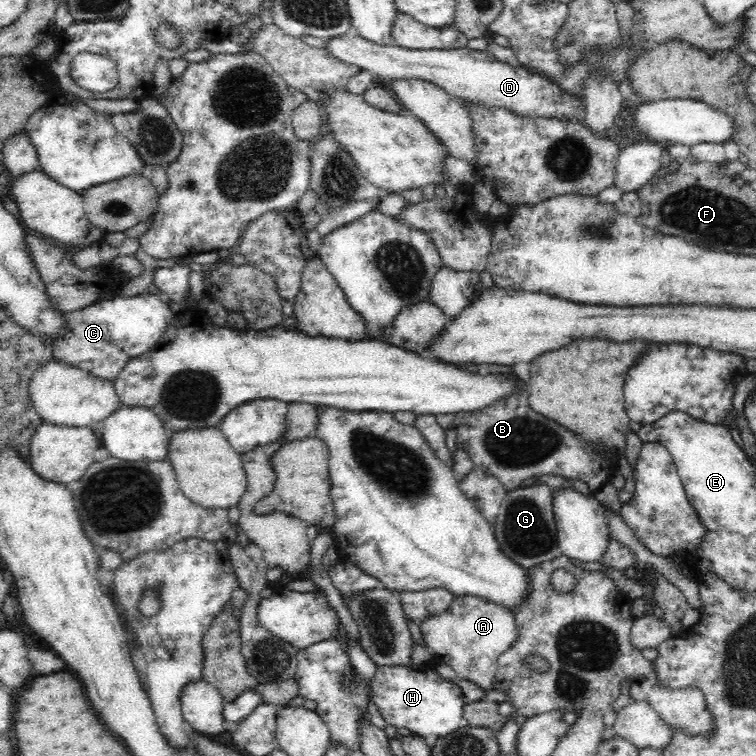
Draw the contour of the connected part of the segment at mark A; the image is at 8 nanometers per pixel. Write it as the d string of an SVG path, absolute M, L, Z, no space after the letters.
M479 596L456 597L444 612L423 618L419 628L425 646L440 658L440 663L452 667L458 676L475 682L485 692L494 686L498 656L518 637L513 611Z

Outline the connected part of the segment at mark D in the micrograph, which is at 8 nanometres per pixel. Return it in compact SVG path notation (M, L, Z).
M347 35L330 37L327 40L325 50L335 56L338 60L341 60L344 64L352 64L361 68L361 70L369 70L372 74L379 74L384 82L390 82L390 80L427 80L440 88L443 88L449 95L457 97L461 101L471 102L472 104L479 104L480 106L487 106L488 108L507 108L510 112L515 112L518 116L530 116L530 117L544 117L544 118L556 118L556 119L566 119L566 120L579 120L582 121L585 114L585 104L583 103L583 99L579 98L579 96L570 96L568 94L564 94L559 87L559 83L557 79L550 79L546 76L542 76L536 72L530 72L528 69L523 66L514 67L508 65L508 63L504 63L502 61L498 61L494 56L487 55L485 51L472 50L467 46L464 48L457 49L448 49L448 50L410 50L408 48L402 48L400 46L394 46L393 44L390 46L386 46L385 44L374 44L369 40L366 40L362 37L353 37L350 38Z

